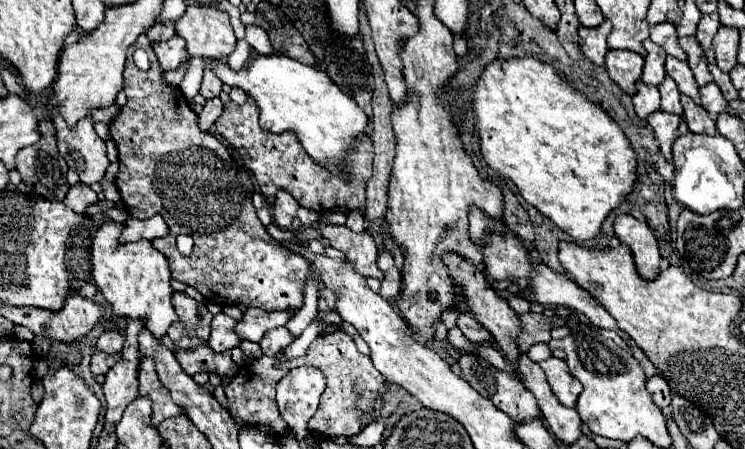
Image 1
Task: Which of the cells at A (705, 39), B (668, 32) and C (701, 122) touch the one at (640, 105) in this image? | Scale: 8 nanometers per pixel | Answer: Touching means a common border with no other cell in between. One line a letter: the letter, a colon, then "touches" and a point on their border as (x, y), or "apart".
A: apart
B: apart
C: apart

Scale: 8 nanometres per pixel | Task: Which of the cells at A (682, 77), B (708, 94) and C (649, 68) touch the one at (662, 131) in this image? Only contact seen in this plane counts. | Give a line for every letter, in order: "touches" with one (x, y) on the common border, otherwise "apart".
A: apart
B: apart
C: apart

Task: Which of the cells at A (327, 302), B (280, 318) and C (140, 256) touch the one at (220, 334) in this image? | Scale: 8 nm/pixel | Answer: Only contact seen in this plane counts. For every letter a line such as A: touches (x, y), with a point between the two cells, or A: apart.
A: apart
B: touches (235, 332)
C: apart

